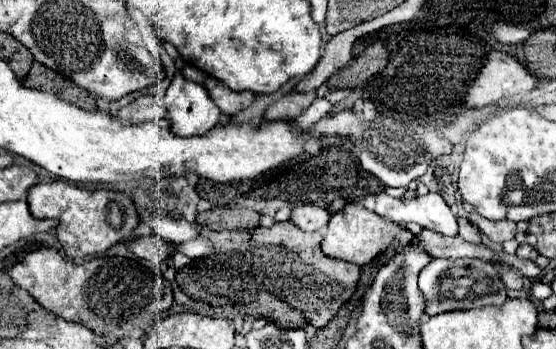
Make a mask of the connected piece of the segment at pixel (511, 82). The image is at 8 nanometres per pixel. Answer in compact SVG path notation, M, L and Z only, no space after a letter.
M491 50L483 60L481 72L467 86L463 100L467 108L481 108L495 104L501 98L535 90L537 84L539 76L521 66L513 56Z

